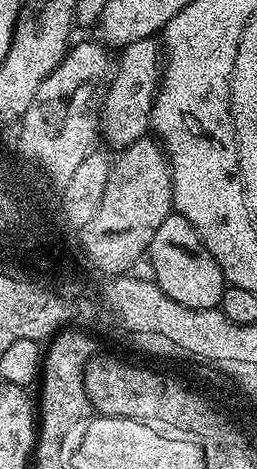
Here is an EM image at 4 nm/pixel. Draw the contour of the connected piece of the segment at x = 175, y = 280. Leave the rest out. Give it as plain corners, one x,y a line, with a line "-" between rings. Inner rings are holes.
172,212
158,227
146,256
154,265
155,283
174,303
191,309
214,309
219,306
226,282
214,255
206,251
198,231
183,215

